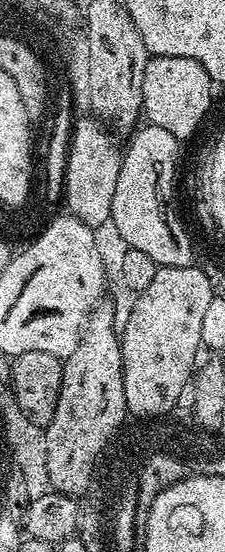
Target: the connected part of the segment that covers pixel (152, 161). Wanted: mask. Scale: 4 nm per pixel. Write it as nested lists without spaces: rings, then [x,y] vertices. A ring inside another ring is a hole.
[[[149,122],[143,123],[129,140],[130,145],[125,145],[122,153],[120,178],[116,178],[110,224],[125,247],[148,254],[152,262],[163,268],[189,268],[195,263],[193,239],[178,217],[174,184],[166,177],[178,168],[180,141],[168,130]]]

